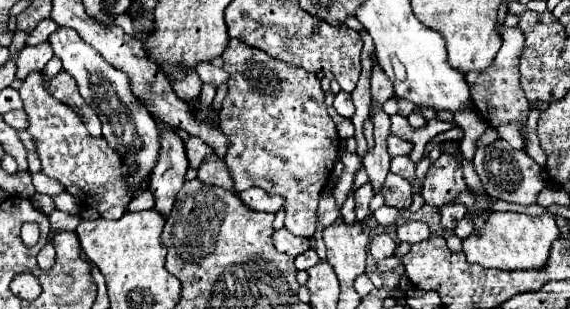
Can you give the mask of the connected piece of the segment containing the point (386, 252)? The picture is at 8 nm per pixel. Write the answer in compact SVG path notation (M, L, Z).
M379 234L369 244L369 252L373 254L375 260L383 260L383 258L393 256L395 248L397 248L397 244L395 244L395 240L389 234Z

